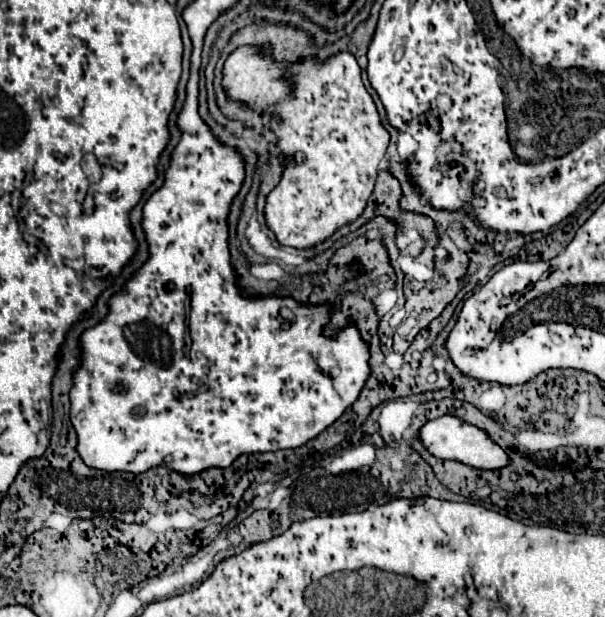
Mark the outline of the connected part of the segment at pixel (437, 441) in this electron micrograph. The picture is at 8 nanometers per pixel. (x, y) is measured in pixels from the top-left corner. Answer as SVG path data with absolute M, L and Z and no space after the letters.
M441 416L437 420L427 422L421 428L421 440L433 456L437 456L441 460L457 460L461 464L481 468L481 470L505 468L511 462L509 456L505 454L505 450L497 442L493 442L485 430L481 430L473 424L467 424L457 416Z

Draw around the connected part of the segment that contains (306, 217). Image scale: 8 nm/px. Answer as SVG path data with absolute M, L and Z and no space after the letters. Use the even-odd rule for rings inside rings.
M239 48L225 62L223 86L229 90L229 96L233 100L243 100L251 106L261 104L267 112L277 112L281 116L283 122L275 126L275 136L279 138L279 152L289 156L289 160L281 182L267 196L265 220L267 226L275 232L279 244L293 248L311 248L363 212L379 176L379 162L385 158L389 146L389 132L381 124L375 100L361 80L361 68L353 54L341 52L327 62L307 60L305 64L291 66L291 72L295 74L293 88L291 80L281 78L283 70L285 66L273 64L267 56L257 54L255 48ZM297 154L303 156L303 164L295 164L293 158Z

